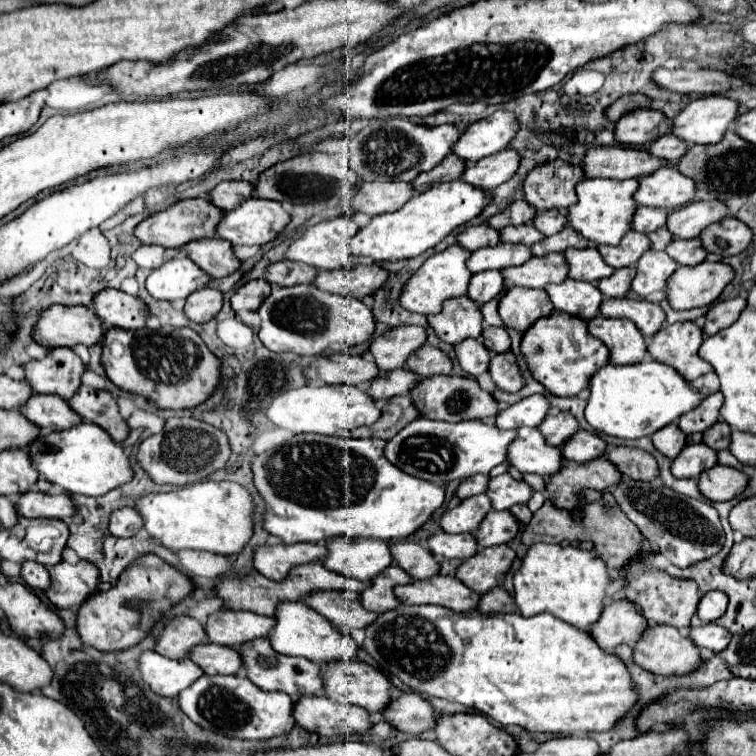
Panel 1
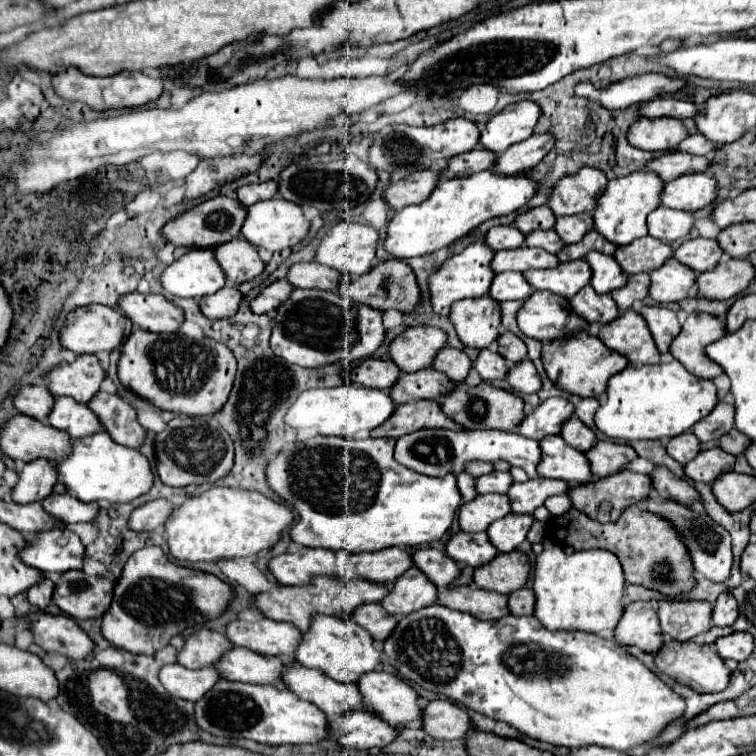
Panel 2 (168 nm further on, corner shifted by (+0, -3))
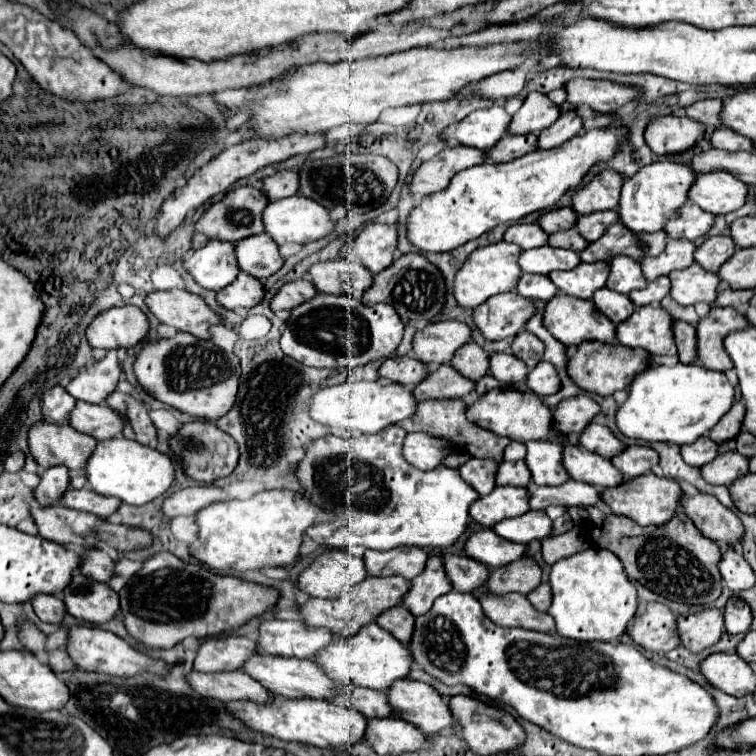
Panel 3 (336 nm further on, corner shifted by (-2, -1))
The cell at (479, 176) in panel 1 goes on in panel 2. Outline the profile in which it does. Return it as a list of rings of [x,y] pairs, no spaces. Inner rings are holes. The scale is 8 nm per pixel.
[[[533,134],[529,140],[517,142],[513,144],[513,148],[501,152],[495,160],[493,170],[505,176],[517,176],[539,164],[541,158],[551,148],[553,148],[553,138],[549,134]]]

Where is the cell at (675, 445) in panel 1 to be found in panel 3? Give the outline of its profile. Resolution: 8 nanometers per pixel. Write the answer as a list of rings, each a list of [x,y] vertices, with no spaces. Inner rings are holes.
[[[703,436],[703,438],[699,438],[699,442],[693,442],[691,446],[683,446],[681,454],[687,464],[701,468],[715,460],[715,456],[719,454],[717,448],[719,448],[717,442],[713,442],[709,436]]]

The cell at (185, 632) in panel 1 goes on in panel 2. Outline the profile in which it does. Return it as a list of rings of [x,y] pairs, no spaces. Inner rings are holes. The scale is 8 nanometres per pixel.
[[[201,628],[185,638],[183,648],[177,650],[177,662],[185,668],[197,670],[215,664],[229,648],[231,644],[229,640],[225,640],[223,634]]]

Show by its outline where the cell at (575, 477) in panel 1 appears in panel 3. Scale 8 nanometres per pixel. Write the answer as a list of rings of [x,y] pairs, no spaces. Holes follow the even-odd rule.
[[[647,474],[647,476],[633,478],[629,482],[625,482],[623,486],[605,490],[603,492],[603,502],[615,514],[627,516],[627,518],[639,522],[641,526],[649,526],[649,524],[659,526],[663,522],[669,522],[675,516],[675,512],[681,508],[681,496],[683,496],[683,490],[681,490],[681,486],[675,480],[659,478],[655,474]]]

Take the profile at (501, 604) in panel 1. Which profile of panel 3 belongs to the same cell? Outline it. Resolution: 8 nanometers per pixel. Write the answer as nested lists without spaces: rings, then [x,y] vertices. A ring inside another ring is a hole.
[[[541,584],[539,588],[535,588],[531,594],[527,594],[527,598],[531,600],[531,604],[545,612],[549,606],[551,606],[551,586],[549,584]]]

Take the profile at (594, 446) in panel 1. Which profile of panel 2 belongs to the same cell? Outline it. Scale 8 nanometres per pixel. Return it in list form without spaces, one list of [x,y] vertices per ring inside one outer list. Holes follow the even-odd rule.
[[[595,442],[591,450],[585,452],[593,476],[609,476],[617,470],[623,468],[623,464],[631,462],[637,454],[631,446],[627,444],[617,444],[617,442]]]

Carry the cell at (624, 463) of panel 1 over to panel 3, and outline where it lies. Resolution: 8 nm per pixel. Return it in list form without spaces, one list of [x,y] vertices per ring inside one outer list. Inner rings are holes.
[[[709,494],[683,496],[685,514],[695,522],[695,526],[713,542],[723,542],[723,546],[735,546],[743,540],[743,524],[725,508],[717,498]]]

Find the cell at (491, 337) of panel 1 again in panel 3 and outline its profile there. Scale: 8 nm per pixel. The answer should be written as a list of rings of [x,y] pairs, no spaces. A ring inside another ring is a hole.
[[[523,332],[523,334],[517,334],[515,340],[513,340],[513,354],[517,358],[521,358],[529,370],[533,370],[541,360],[543,360],[543,350],[545,350],[545,344],[531,332]]]

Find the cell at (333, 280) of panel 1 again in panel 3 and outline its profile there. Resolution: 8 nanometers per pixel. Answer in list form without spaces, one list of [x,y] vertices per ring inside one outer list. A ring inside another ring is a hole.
[[[413,252],[413,254],[403,254],[393,262],[393,266],[375,274],[375,282],[365,292],[363,304],[375,306],[379,302],[385,302],[391,304],[397,310],[397,314],[407,322],[415,322],[415,320],[431,322],[441,314],[445,306],[445,296],[447,296],[447,288],[441,270],[435,264],[431,264],[421,252]]]

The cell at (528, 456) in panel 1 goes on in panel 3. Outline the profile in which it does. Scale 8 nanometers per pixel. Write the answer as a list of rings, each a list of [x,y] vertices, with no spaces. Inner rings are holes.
[[[583,446],[563,448],[563,466],[573,480],[587,482],[597,488],[613,488],[625,482],[625,476],[611,464],[609,458],[591,454]]]

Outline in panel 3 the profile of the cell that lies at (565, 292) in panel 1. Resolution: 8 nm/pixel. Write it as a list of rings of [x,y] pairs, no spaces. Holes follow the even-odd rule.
[[[609,288],[597,290],[593,296],[593,302],[613,324],[625,322],[635,312],[635,306],[627,294],[611,292]]]

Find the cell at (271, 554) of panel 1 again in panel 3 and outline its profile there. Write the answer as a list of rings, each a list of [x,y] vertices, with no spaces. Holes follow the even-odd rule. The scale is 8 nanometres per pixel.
[[[335,548],[321,554],[309,568],[303,570],[299,576],[299,588],[315,598],[337,600],[365,578],[367,570],[363,558]]]

